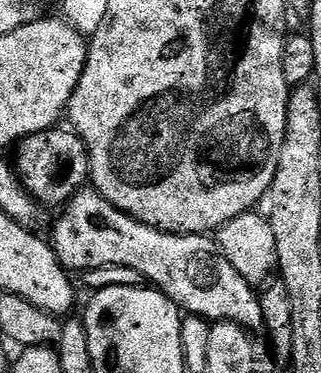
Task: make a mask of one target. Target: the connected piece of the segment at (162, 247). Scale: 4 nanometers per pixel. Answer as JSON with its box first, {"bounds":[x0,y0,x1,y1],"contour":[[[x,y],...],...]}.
{"bounds":[52,186,262,330],"contour":[[[90,186],[70,197],[64,205],[64,211],[66,213],[59,220],[57,217],[53,221],[52,247],[62,267],[71,273],[85,274],[92,268],[136,270],[143,281],[149,282],[189,315],[202,316],[211,322],[230,320],[233,324],[241,324],[247,330],[262,328],[262,302],[259,293],[244,278],[240,278],[240,274],[236,274],[232,262],[224,258],[217,243],[209,235],[177,236],[171,232],[161,232],[158,228],[124,214]]]}

